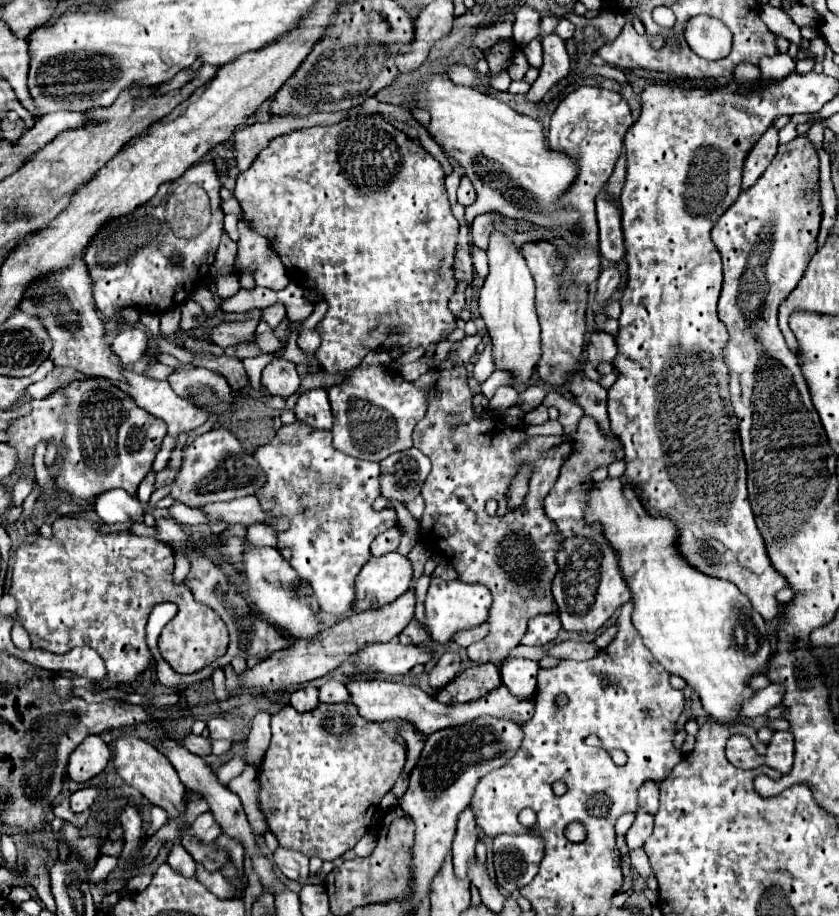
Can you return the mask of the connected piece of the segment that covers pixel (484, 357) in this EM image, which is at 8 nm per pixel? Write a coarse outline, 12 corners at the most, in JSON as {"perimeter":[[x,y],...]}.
{"perimeter":[[492,346],[478,356],[472,378],[482,384],[494,372]]}

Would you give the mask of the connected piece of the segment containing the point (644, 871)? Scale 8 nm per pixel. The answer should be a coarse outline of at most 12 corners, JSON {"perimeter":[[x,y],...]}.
{"perimeter":[[644,848],[630,852],[630,862],[642,878],[652,876]]}

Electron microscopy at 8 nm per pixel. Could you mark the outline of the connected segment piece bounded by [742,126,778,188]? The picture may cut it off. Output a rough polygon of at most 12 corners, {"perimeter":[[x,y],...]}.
{"perimeter":[[772,126],[744,162],[742,188],[750,188],[778,150]]}

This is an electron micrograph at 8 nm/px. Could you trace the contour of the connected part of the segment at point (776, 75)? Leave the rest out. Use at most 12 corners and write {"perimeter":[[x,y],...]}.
{"perimeter":[[788,54],[764,56],[758,62],[764,84],[796,70]]}

